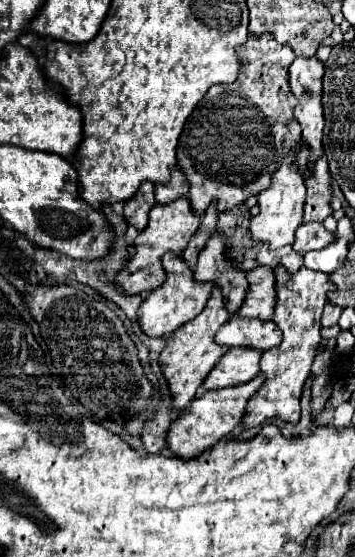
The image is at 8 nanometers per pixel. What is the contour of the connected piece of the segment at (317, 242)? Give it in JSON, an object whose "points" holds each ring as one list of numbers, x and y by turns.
{"points":[[311,221,311,223,303,223,297,231,295,231,295,243,293,249,301,255,305,255,307,251,313,249,321,249,327,243,333,241,333,233,329,233,323,223,319,221]]}

